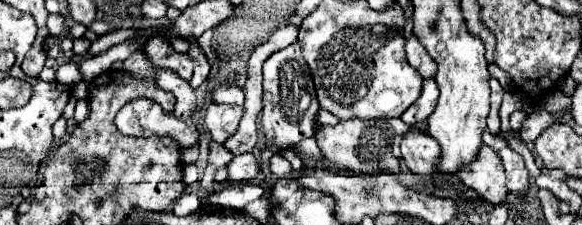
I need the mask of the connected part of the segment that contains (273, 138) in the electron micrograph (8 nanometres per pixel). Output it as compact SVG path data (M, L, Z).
M299 43L273 53L263 63L263 135L273 151L289 149L305 137L313 137L313 121L319 111L313 79L301 59Z

